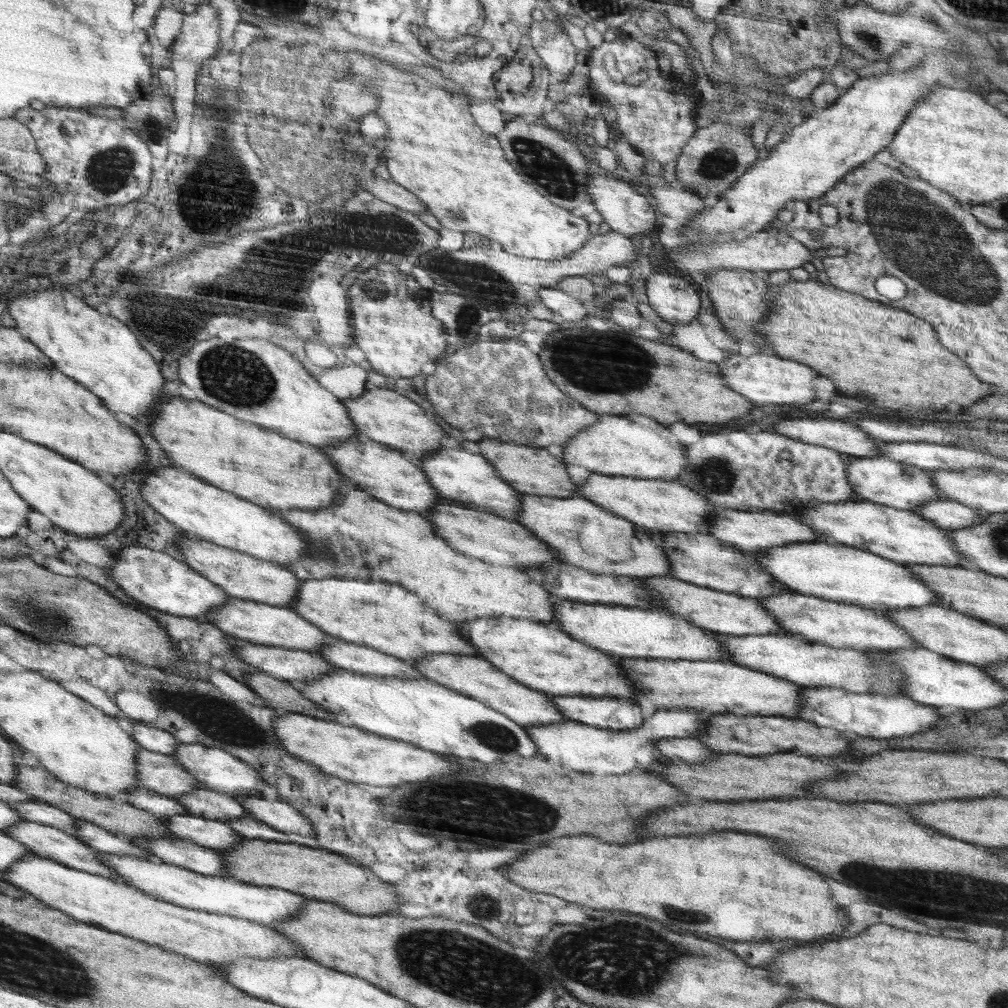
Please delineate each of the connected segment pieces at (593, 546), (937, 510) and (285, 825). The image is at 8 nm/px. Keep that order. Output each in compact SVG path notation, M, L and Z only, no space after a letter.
M521 496L521 515L516 521L550 545L560 562L607 575L637 577L670 575L672 561L657 540L661 534L638 526L594 501L578 497Z
M950 499L932 500L932 502L922 504L914 512L933 521L935 525L950 530L975 526L988 515L980 509Z
M248 796L248 798L239 798L239 800L249 809L250 816L280 830L280 832L294 832L300 836L316 836L310 819L286 801L274 800L271 802L262 796Z

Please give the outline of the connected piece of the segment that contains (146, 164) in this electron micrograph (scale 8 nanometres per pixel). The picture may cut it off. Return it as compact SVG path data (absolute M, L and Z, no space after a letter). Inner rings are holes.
M47 105L43 110L31 107L24 108L16 118L31 127L40 153L44 155L44 159L50 167L46 174L41 175L42 178L50 182L50 185L37 187L42 195L49 199L49 202L45 208L39 206L32 212L32 216L20 226L22 230L30 231L35 236L43 236L46 232L53 233L55 226L64 222L76 209L86 215L106 206L128 204L136 198L142 198L152 188L155 158L150 150L150 145L142 139L140 133L126 129L122 121L94 116L94 114L78 108L55 105Z

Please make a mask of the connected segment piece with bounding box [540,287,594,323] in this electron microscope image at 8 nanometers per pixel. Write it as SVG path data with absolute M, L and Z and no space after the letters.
M542 288L541 301L546 308L549 308L554 313L558 313L565 321L571 321L578 323L585 316L588 316L588 310L594 308L594 302L586 304L576 300L573 296L562 292L562 290L556 288Z

